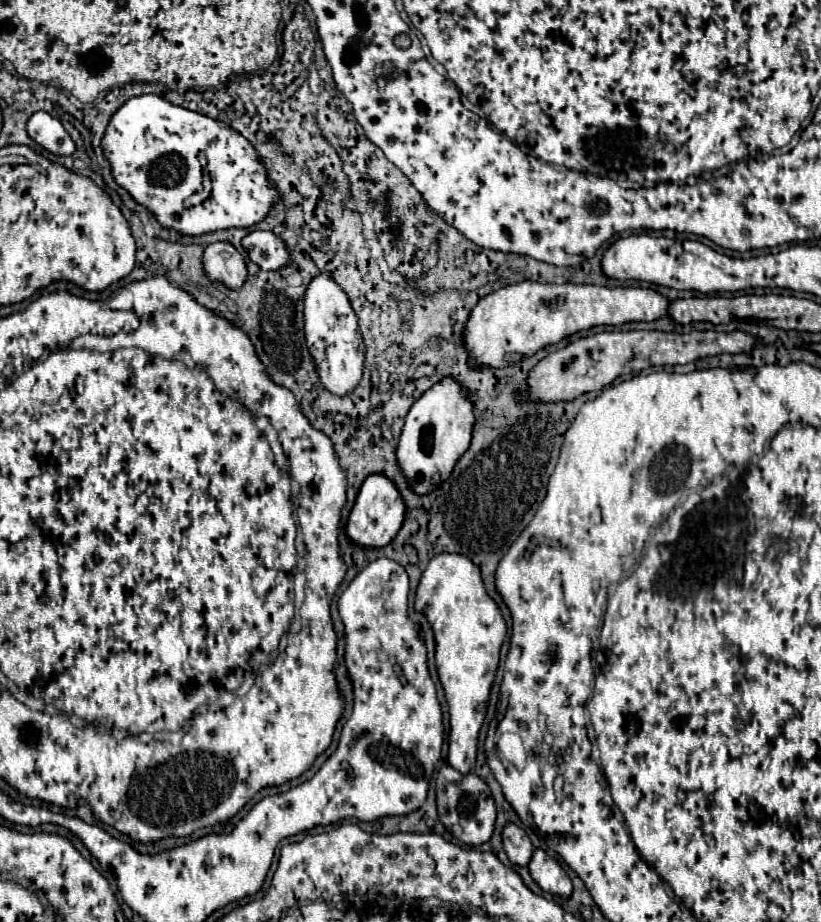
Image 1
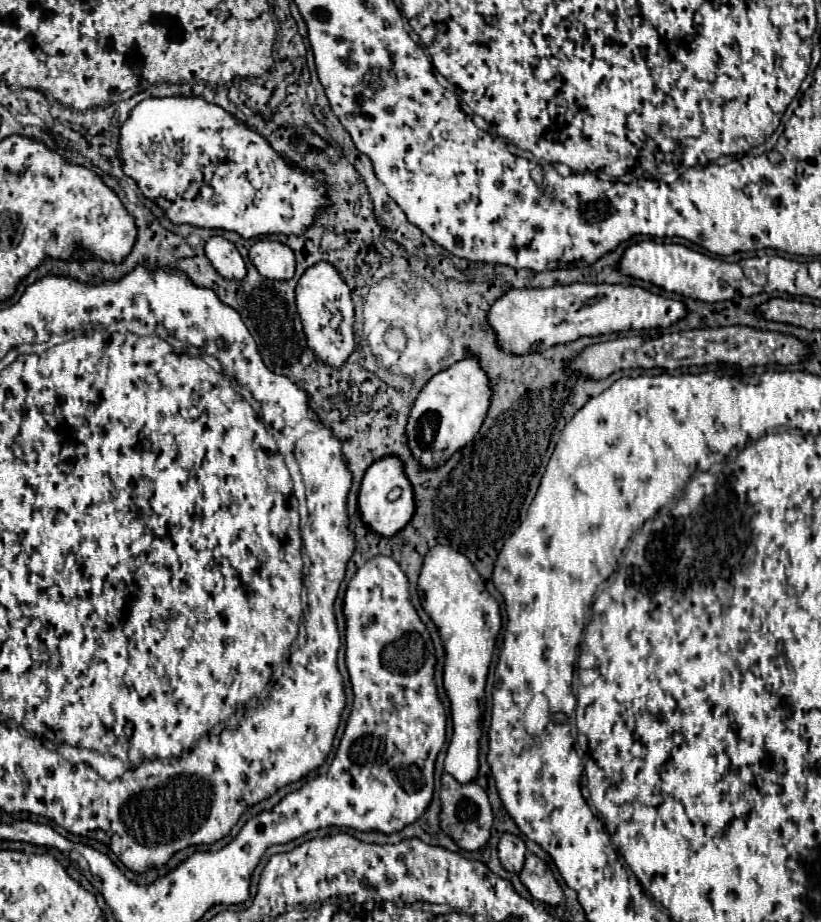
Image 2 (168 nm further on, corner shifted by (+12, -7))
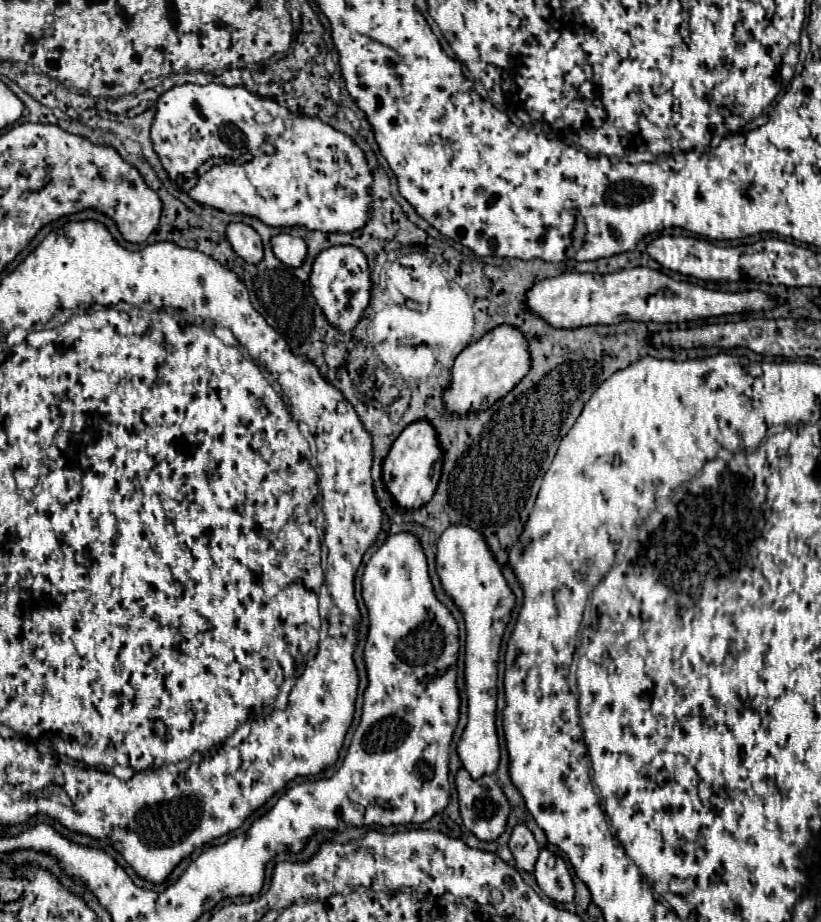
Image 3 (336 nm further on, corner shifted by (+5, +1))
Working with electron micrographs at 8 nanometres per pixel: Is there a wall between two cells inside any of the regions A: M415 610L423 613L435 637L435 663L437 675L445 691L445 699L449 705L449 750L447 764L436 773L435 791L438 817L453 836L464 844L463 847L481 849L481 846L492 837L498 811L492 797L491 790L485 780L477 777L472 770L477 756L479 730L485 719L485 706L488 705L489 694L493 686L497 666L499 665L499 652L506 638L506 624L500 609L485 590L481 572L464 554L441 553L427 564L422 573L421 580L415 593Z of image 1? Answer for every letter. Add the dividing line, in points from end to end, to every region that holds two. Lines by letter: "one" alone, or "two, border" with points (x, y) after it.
A: two, border (447, 764), (463, 774), (471, 772)

